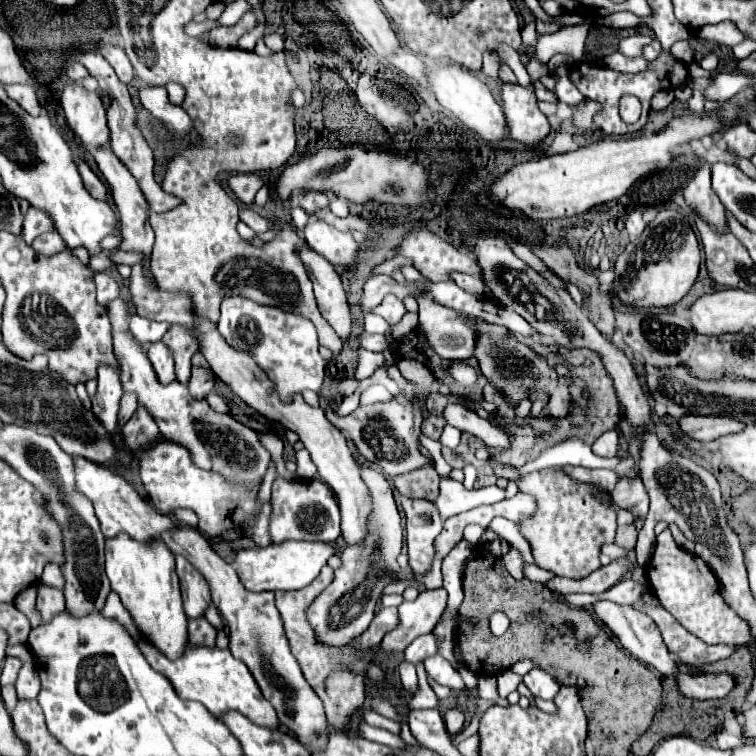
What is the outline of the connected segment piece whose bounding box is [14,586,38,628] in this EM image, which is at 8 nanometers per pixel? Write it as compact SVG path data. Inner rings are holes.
M36 586L26 588L26 590L24 590L24 592L20 592L20 594L16 596L16 600L14 600L14 606L30 618L32 628L36 628L36 626L38 626L38 614L36 614L34 604L36 604Z

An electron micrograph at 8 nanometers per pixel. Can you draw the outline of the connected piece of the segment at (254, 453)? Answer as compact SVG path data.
M116 298L106 304L106 312L112 324L112 338L114 338L114 352L118 360L120 382L124 384L126 392L138 394L138 402L142 402L148 408L148 412L154 416L160 428L160 434L166 436L166 440L174 440L186 446L192 452L196 466L218 472L232 482L258 484L258 480L264 478L270 462L270 452L262 446L260 436L252 428L236 422L230 414L214 412L206 400L196 400L194 396L190 396L188 388L182 386L180 382L174 380L168 386L160 384L146 356L146 350L130 332L132 314L128 310L128 302L122 298Z

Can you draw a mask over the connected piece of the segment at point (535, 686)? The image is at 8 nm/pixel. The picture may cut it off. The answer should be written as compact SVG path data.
M540 668L528 672L524 676L524 684L536 698L542 698L542 700L554 700L560 690L560 684Z

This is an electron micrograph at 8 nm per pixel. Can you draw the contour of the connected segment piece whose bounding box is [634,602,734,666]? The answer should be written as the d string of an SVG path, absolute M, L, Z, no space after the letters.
M640 602L634 604L638 610L648 612L648 616L652 616L652 620L662 626L662 638L664 644L668 646L668 650L672 654L680 654L680 662L684 664L692 664L692 666L700 666L706 662L716 662L722 658L728 658L734 652L734 646L708 646L702 640L698 640L696 636L692 636L690 632L686 632L682 628L682 624L664 608L646 608Z

